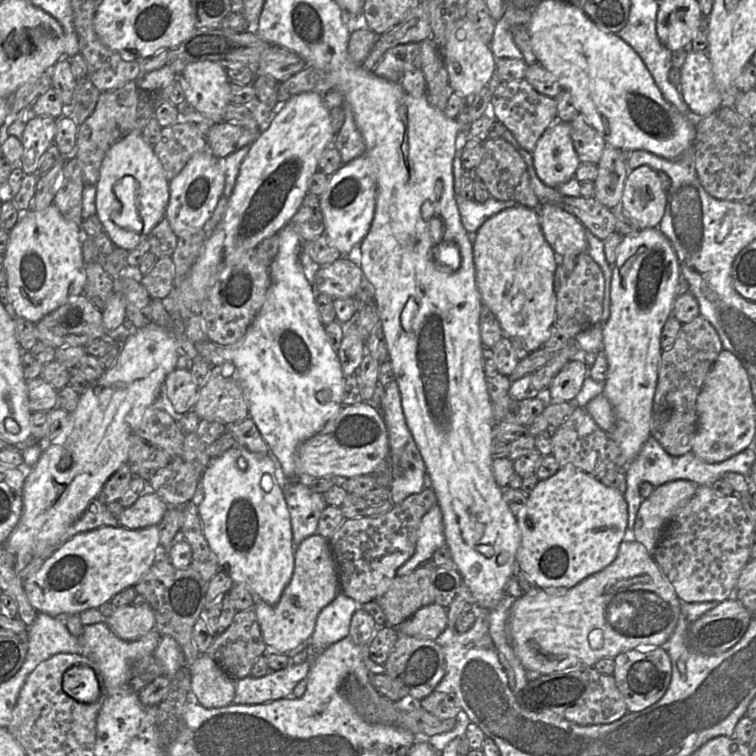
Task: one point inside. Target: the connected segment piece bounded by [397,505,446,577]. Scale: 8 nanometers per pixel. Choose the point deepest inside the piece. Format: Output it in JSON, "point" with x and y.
{"point":[431,537]}

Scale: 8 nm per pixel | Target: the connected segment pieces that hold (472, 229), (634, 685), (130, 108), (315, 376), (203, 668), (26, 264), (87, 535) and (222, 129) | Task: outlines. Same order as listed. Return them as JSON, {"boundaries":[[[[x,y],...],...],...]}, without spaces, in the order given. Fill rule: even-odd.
{"boundaries":[[[[460,132],[456,139],[456,152],[453,159],[454,192],[463,227],[470,235],[475,235],[481,226],[497,213],[518,205],[515,201],[499,201],[490,197],[484,203],[466,200],[460,195],[462,174],[462,151],[468,134]]],[[[661,646],[622,652],[614,658],[613,677],[624,698],[628,712],[643,711],[658,702],[670,685],[672,678],[670,656]]],[[[129,81],[121,88],[102,92],[94,112],[79,126],[76,158],[80,160],[85,185],[97,184],[101,165],[107,152],[116,142],[134,130],[138,104],[138,81]]],[[[290,223],[279,232],[279,249],[270,264],[270,286],[265,302],[240,340],[225,346],[209,340],[194,343],[199,355],[211,365],[230,363],[234,366],[236,379],[247,402],[249,417],[288,479],[296,479],[299,447],[317,434],[344,406],[345,376],[337,352],[332,348],[320,320],[315,304],[316,291],[306,278],[300,261],[303,244]],[[323,390],[330,393],[328,401],[324,403],[317,399],[317,394]]],[[[198,656],[190,670],[191,694],[195,702],[205,708],[221,708],[233,702],[236,680],[210,656]]],[[[54,204],[40,211],[21,212],[21,218],[9,232],[8,245],[4,254],[7,287],[14,315],[36,324],[60,306],[84,294],[87,264],[83,259],[82,242],[85,236],[81,225],[67,220]]],[[[158,525],[143,529],[104,526],[76,534],[52,553],[35,574],[23,580],[25,594],[37,612],[54,617],[98,609],[120,591],[139,582],[157,561],[159,541]]],[[[227,122],[216,123],[206,136],[209,150],[219,159],[251,144],[259,135],[259,128],[248,128]]]]}

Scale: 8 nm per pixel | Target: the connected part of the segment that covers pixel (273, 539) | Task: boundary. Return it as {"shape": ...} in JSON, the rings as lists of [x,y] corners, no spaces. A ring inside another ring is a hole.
{"shape":[[[234,446],[211,460],[201,477],[200,485],[204,499],[198,506],[199,517],[204,536],[217,557],[220,569],[227,572],[235,584],[246,585],[255,598],[270,605],[277,604],[293,575],[294,545],[290,513],[275,475],[273,460],[268,455]]]}

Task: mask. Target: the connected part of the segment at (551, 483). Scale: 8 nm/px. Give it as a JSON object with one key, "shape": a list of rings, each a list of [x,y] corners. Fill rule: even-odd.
{"shape":[[[567,464],[551,477],[539,480],[528,495],[525,508],[516,516],[520,530],[520,545],[516,553],[516,568],[541,589],[570,589],[587,577],[609,566],[617,557],[626,534],[628,505],[624,495],[572,464]]]}

